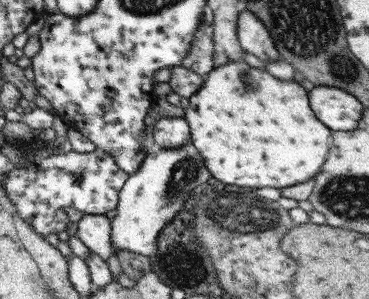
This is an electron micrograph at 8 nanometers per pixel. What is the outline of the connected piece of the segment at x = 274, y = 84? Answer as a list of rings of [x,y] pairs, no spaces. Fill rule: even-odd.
[[[228,62],[224,65],[219,65],[214,68],[211,73],[205,78],[203,84],[199,87],[196,93],[190,96],[190,105],[186,109],[186,121],[190,123],[190,137],[194,141],[194,147],[200,151],[200,155],[204,157],[206,161],[206,167],[210,169],[210,173],[220,179],[220,183],[226,183],[226,185],[238,185],[238,187],[254,187],[254,190],[259,187],[276,187],[276,189],[284,189],[285,187],[298,187],[301,183],[312,179],[321,170],[322,163],[330,151],[330,143],[332,143],[332,131],[322,125],[316,115],[312,113],[310,105],[308,105],[308,91],[298,85],[296,81],[282,81],[282,79],[276,79],[272,75],[268,75],[264,68],[251,67],[246,62]]]

